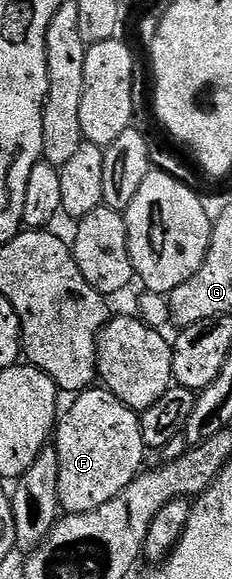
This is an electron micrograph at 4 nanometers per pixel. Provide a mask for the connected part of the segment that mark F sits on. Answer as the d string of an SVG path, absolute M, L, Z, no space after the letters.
M103 387L84 390L75 398L68 410L63 410L54 430L54 444L58 451L58 495L60 509L65 514L85 513L110 503L145 468L146 450L142 439L142 427L137 410L126 407Z

